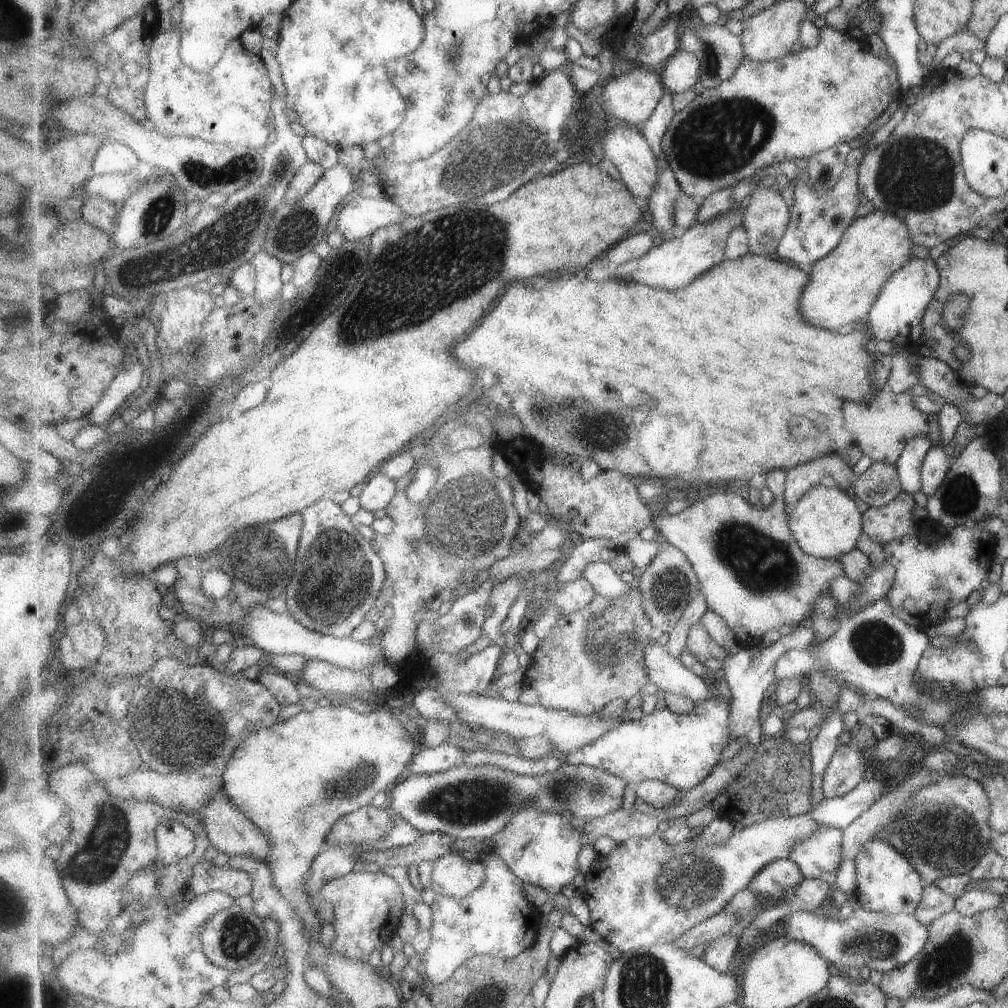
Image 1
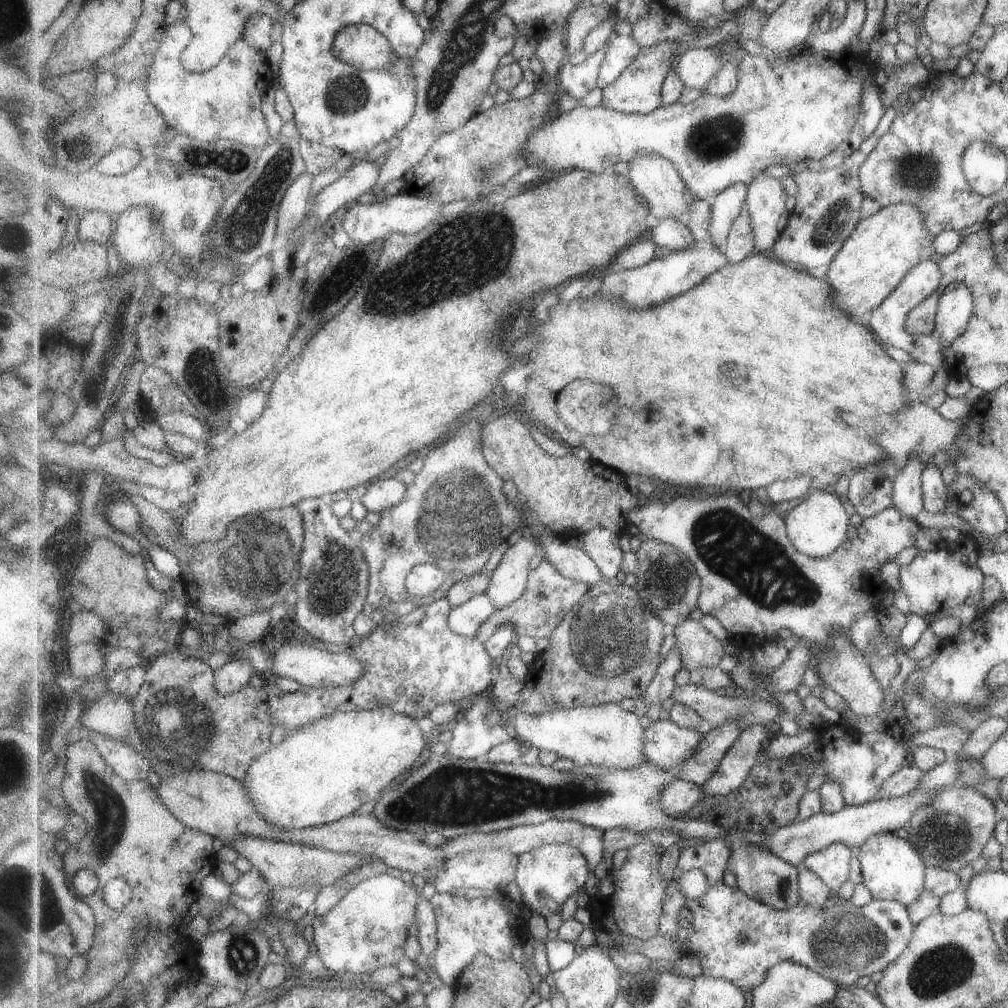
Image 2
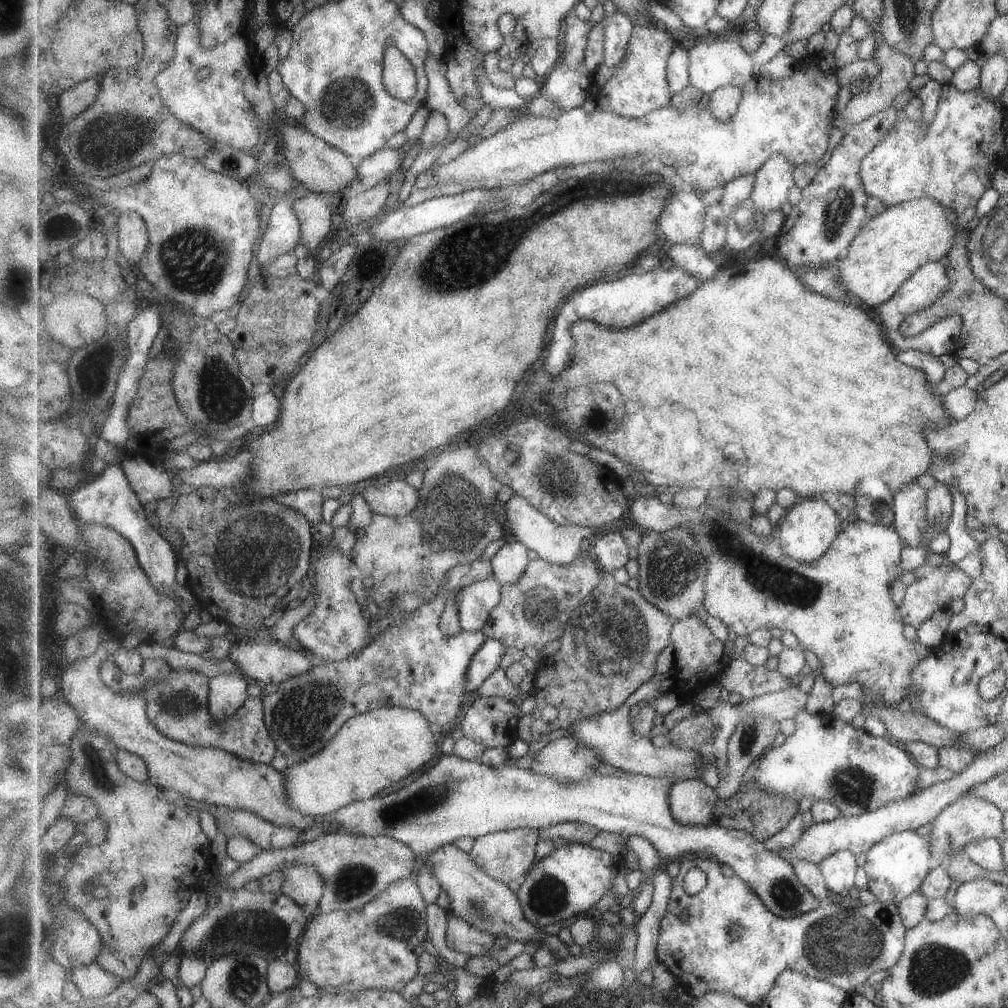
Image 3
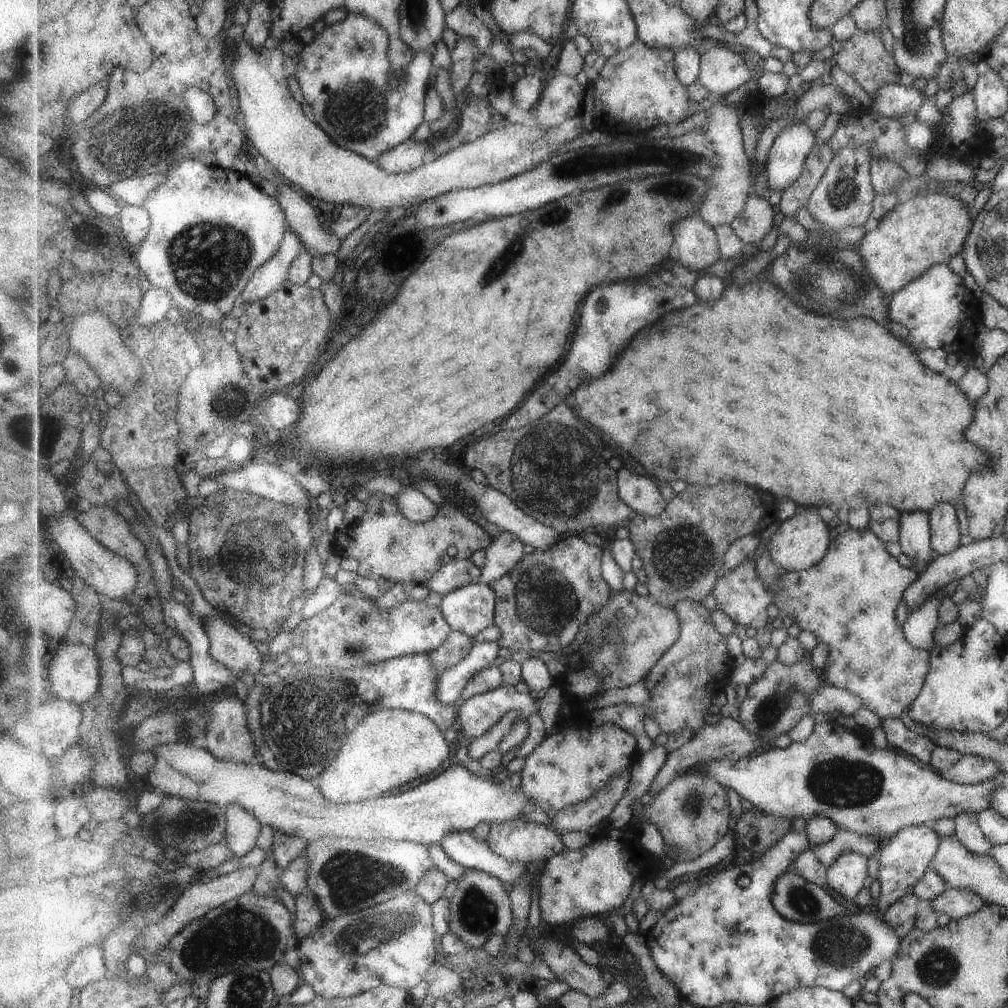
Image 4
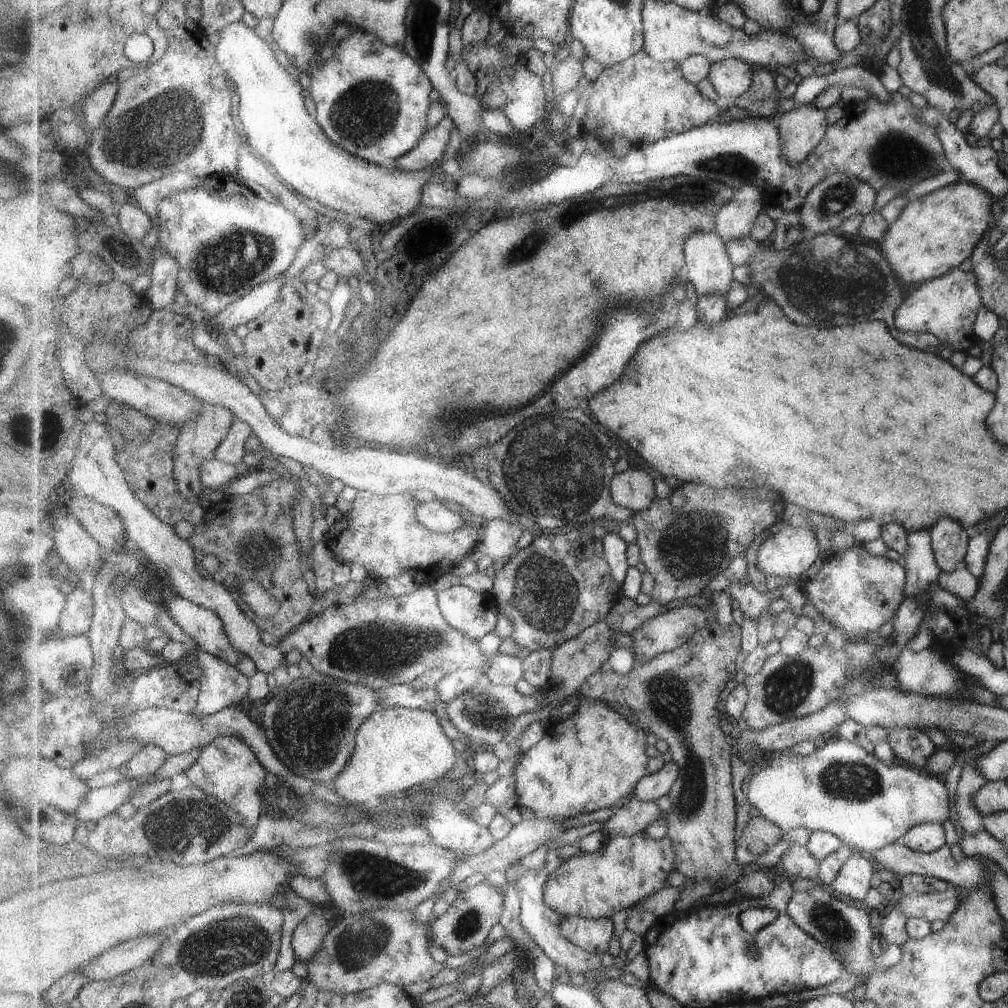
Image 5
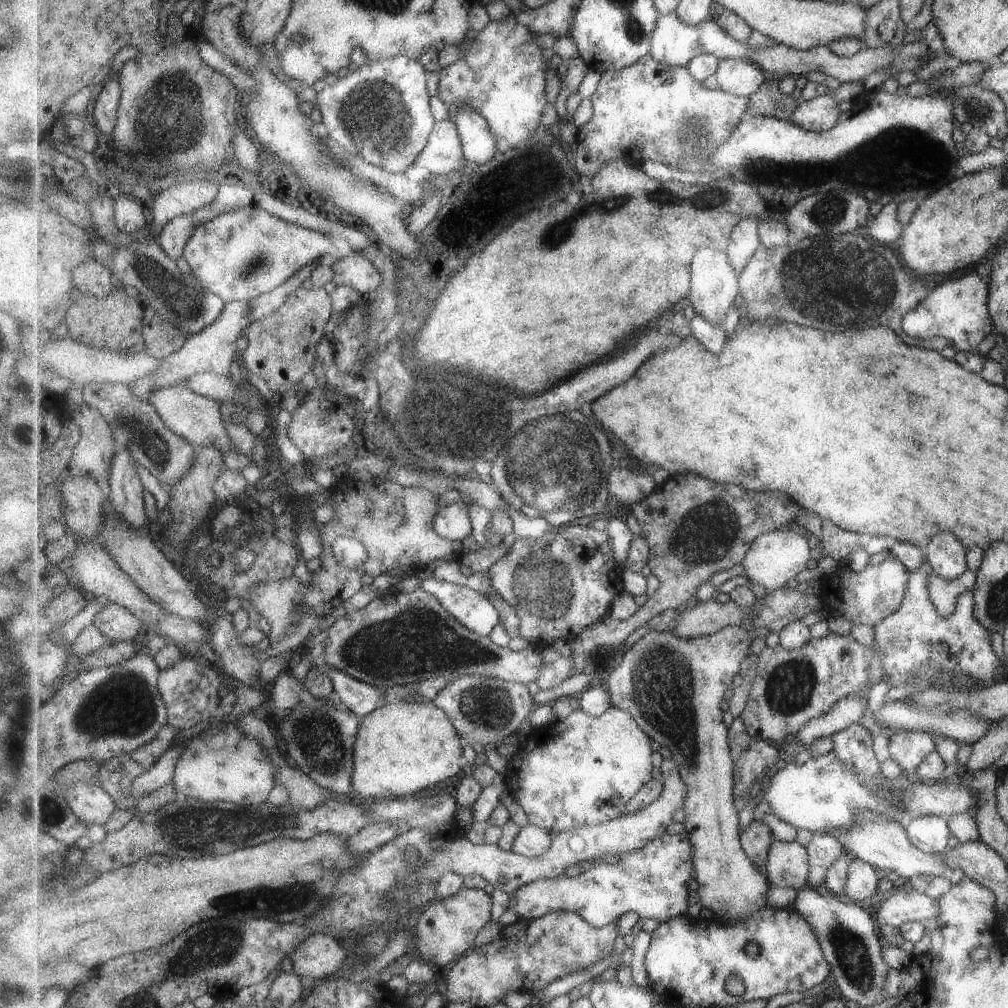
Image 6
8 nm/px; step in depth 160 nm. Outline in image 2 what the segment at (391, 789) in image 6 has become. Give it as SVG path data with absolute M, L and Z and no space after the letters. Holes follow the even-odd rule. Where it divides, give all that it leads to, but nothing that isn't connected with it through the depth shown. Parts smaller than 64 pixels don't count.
M376 707L373 710L359 709L347 712L337 711L336 713L331 713L330 715L314 721L313 724L297 729L290 735L285 735L278 746L272 745L271 750L268 750L266 753L256 757L246 772L246 776L243 780L244 787L247 789L250 799L258 808L258 811L278 829L288 831L291 829L303 830L311 827L323 827L324 824L338 821L346 816L362 811L363 805L369 801L377 801L384 790L387 789L387 786L391 786L393 780L397 780L399 776L403 777L403 774L405 774L407 770L413 768L413 764L419 760L419 756L423 754L425 748L427 748L427 740L425 740L421 728L415 724L414 717L412 716L403 713L396 713L389 707Z

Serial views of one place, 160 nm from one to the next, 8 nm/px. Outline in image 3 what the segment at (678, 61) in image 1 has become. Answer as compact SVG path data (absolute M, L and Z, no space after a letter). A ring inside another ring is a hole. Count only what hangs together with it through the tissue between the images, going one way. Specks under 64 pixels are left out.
M723 34L711 38L702 37L696 45L688 51L690 58L690 84L699 88L707 97L719 87L727 85L744 88L746 82L760 73L756 60L749 54L739 40L729 40Z

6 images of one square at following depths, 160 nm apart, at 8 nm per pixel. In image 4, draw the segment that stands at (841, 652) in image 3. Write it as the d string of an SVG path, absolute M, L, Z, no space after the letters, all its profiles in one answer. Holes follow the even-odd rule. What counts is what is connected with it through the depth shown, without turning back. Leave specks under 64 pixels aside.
M623 468L618 476L620 498L636 513L659 516L664 512L665 503L657 484L643 474L635 474ZM849 528L846 532L841 532L840 534L834 534L832 545L820 564L815 564L812 568L807 568L807 570L793 571L785 570L783 574L783 588L777 590L777 592L771 592L765 582L757 576L757 562L758 558L753 559L752 556L747 556L737 568L733 568L731 572L724 572L717 580L715 587L713 588L712 595L717 601L716 608L720 609L725 613L736 625L747 627L764 628L772 616L777 616L778 618L782 615L789 614L795 624L801 628L802 631L811 632L817 636L817 640L821 644L827 646L828 658L826 660L826 665L823 669L823 676L825 676L825 683L827 685L835 686L837 688L843 688L855 696L859 696L863 700L863 704L867 706L870 710L873 710L882 720L889 718L906 718L907 711L912 707L913 702L920 696L921 690L925 685L925 674L929 672L929 650L924 650L921 648L916 648L915 645L909 642L908 637L905 636L904 626L899 626L897 623L897 608L901 606L901 600L904 600L905 592L908 591L910 587L920 578L919 572L911 567L907 562L899 564L897 558L889 552L887 552L887 542L881 540L877 534L871 532L870 529L865 528L865 530L856 530L855 528Z

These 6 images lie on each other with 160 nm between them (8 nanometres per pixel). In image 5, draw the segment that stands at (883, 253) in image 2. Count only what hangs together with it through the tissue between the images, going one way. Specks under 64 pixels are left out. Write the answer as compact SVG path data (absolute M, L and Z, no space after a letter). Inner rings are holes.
M965 180L949 183L913 202L911 198L904 208L905 212L891 224L881 244L882 251L885 252L896 277L909 289L945 274L948 270L959 266L967 256L972 254L976 244L984 238L994 222L992 204L995 200L984 189Z

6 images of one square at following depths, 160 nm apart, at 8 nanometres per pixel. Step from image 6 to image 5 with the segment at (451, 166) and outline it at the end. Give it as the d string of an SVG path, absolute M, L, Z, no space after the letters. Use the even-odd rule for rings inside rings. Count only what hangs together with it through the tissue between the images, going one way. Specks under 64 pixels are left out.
M446 113L441 122L429 129L412 151L404 154L401 160L397 160L397 164L403 166L405 170L423 170L437 164L449 146L455 125L453 117Z

